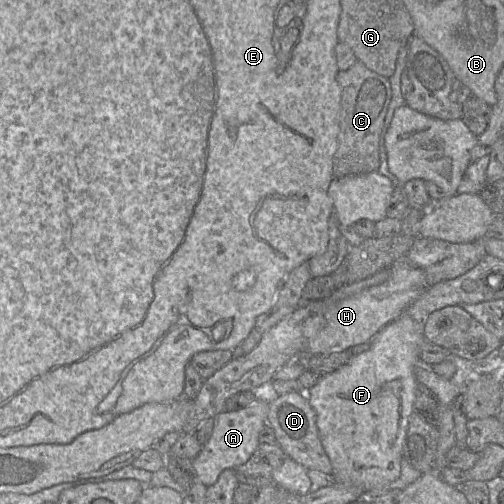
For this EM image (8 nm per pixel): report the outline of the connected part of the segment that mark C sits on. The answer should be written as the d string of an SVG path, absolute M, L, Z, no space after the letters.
M357 60L347 70L337 73L341 88L341 120L339 146L333 157L334 178L377 171L380 166L379 139L392 96L389 78Z

